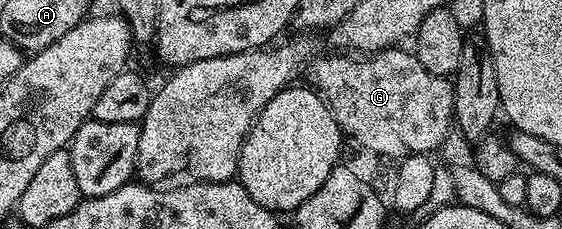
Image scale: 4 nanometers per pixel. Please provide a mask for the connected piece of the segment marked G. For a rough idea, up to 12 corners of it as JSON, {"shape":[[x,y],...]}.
{"shape":[[413,51],[319,55],[309,87],[378,156],[434,154],[453,83]]}

